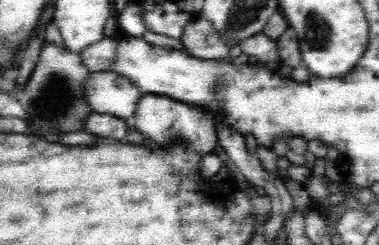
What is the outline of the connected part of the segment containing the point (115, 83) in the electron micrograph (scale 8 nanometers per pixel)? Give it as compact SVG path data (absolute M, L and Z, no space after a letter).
M112 70L92 72L81 90L86 90L86 100L94 113L109 114L121 119L132 120L135 116L138 101L144 95L141 90L124 75Z

